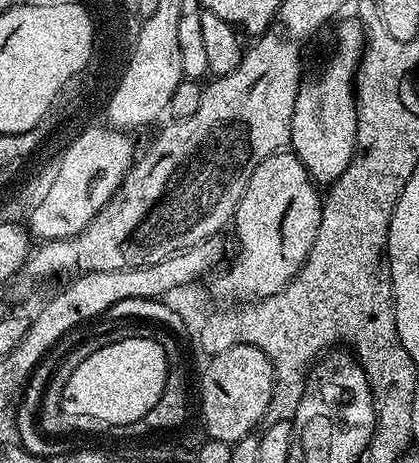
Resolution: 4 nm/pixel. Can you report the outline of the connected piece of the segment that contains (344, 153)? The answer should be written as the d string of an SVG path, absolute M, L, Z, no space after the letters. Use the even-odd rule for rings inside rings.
M343 21L335 33L335 54L327 61L319 81L304 80L299 86L299 94L293 107L291 120L290 148L301 159L305 171L312 181L327 187L337 180L349 167L355 154L357 143L357 70L365 48L365 32L355 21Z

